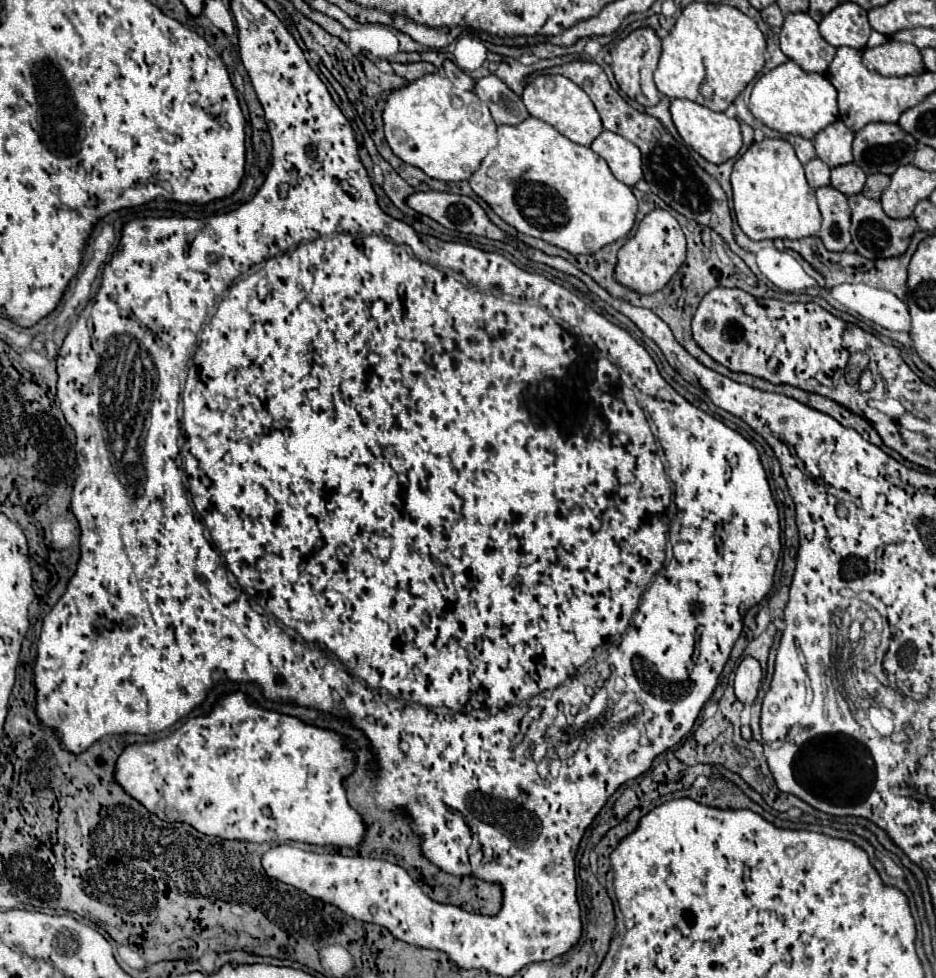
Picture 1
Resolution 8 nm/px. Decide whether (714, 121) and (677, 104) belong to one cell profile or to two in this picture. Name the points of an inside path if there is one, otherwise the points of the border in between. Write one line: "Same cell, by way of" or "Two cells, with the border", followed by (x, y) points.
Same cell, by way of (711, 126), (687, 122)

